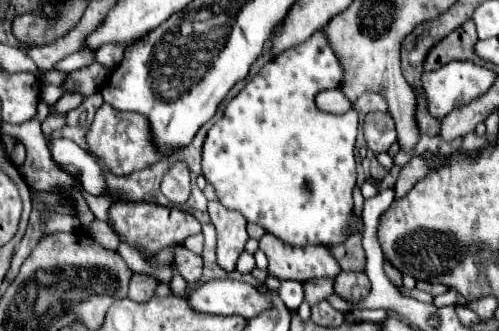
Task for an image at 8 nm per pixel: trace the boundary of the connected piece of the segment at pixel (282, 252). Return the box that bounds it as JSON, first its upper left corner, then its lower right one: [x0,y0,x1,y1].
[260,234,340,280]

